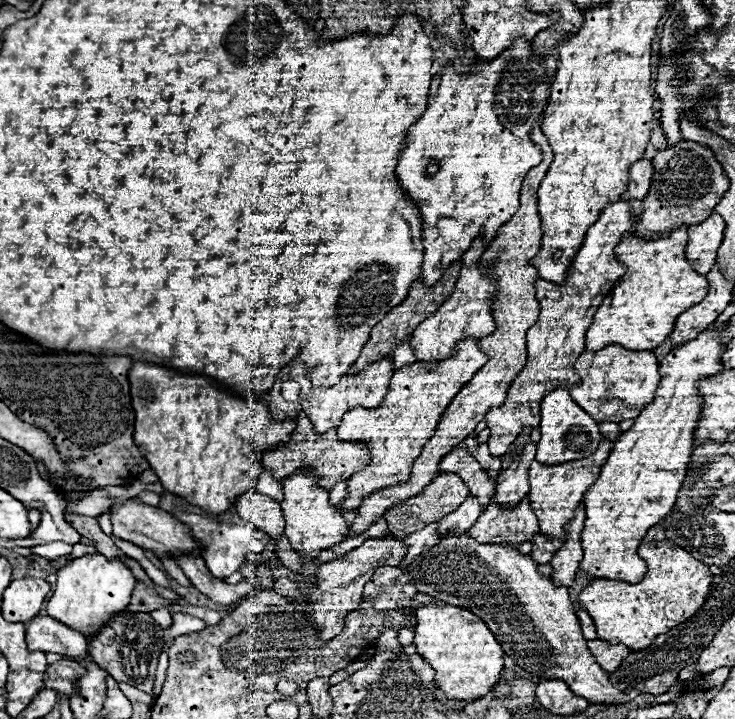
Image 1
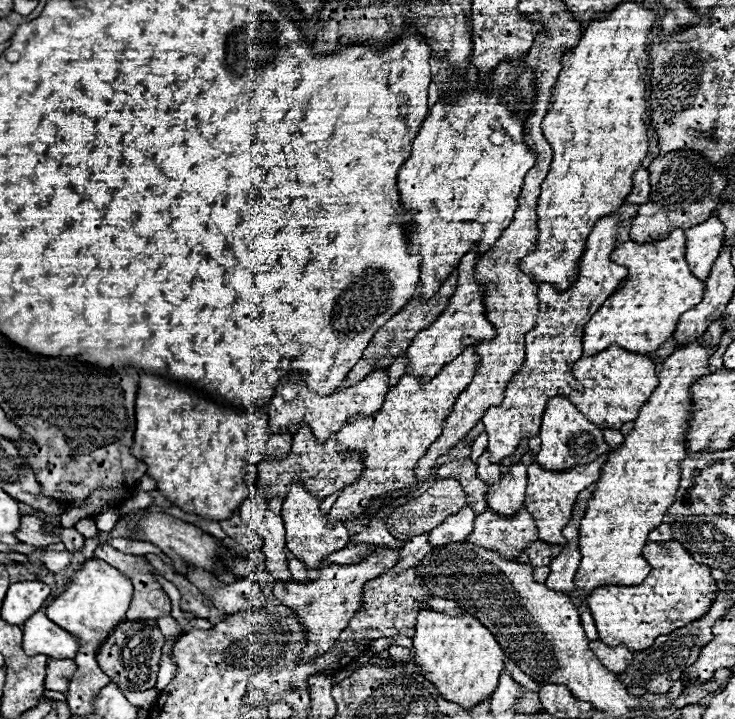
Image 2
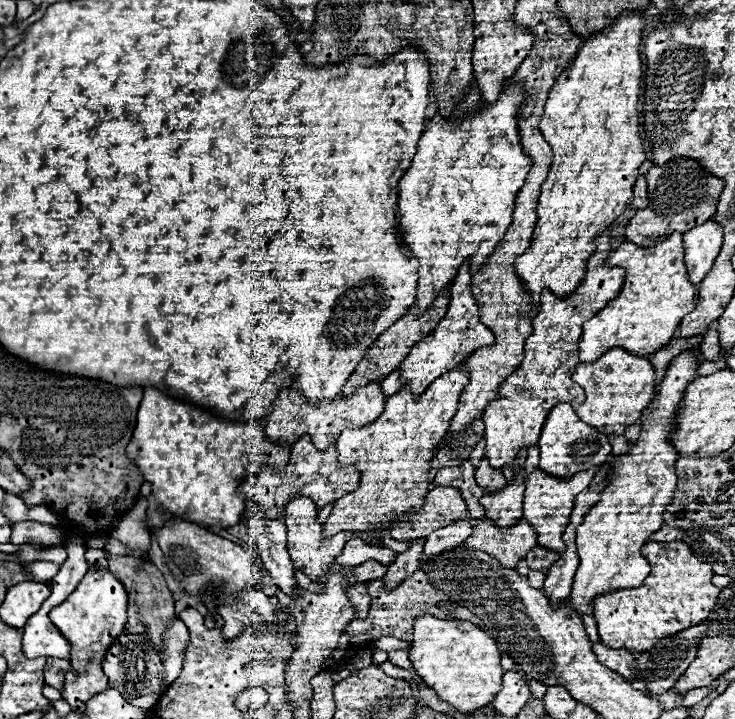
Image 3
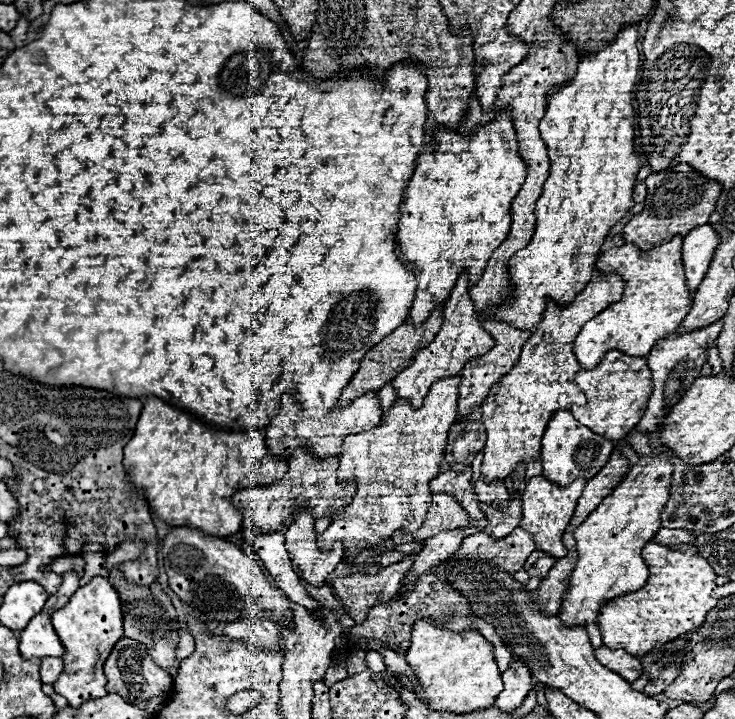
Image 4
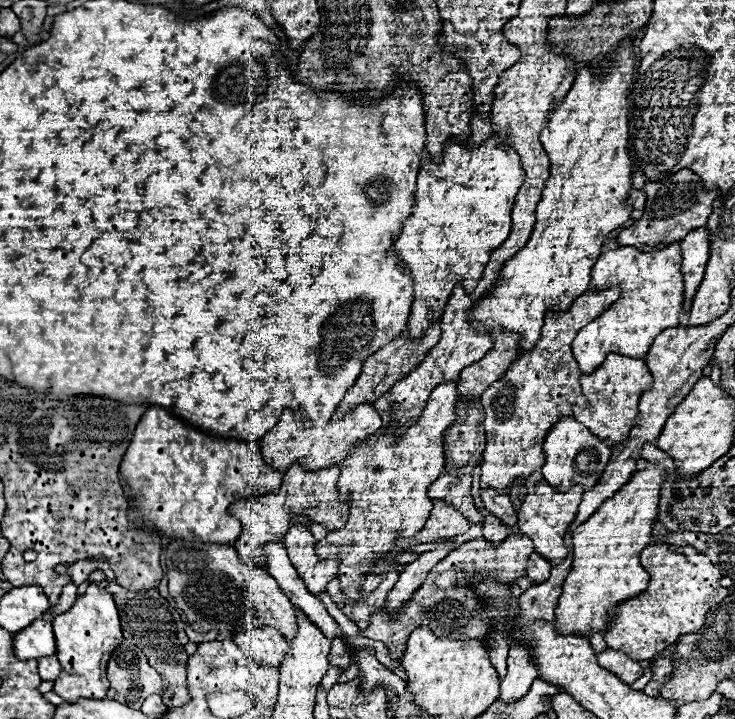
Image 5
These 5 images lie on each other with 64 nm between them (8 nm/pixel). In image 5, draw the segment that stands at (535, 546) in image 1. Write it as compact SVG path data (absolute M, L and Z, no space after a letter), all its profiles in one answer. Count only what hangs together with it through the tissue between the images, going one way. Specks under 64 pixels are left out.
M534 552L534 554L530 554L526 576L532 580L532 584L542 584L544 580L548 580L550 568L552 568L552 564L546 558L542 558L540 554Z

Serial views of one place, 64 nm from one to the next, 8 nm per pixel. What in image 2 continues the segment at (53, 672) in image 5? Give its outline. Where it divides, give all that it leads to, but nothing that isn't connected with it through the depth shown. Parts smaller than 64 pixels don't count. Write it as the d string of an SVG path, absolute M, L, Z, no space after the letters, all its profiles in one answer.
M48 660L46 688L56 692L66 692L72 672L76 672L76 664L72 660Z

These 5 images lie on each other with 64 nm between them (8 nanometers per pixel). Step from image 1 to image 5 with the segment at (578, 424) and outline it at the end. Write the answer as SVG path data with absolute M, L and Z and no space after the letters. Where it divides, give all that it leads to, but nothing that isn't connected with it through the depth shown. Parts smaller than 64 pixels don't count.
M562 418L558 424L554 424L554 428L548 432L544 440L546 454L546 462L542 466L544 480L548 480L548 484L552 484L554 488L560 488L560 492L566 492L568 488L572 488L572 484L580 484L586 492L588 488L592 488L592 484L596 484L596 480L600 480L610 460L610 452L612 450L604 442L592 436L574 418Z

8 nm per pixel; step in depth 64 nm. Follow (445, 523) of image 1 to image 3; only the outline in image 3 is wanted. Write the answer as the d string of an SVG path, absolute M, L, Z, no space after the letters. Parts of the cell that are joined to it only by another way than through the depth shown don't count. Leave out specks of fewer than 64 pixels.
M458 520L450 526L432 532L430 536L426 536L420 564L424 564L424 560L432 560L432 556L440 556L440 552L448 552L448 548L458 548L460 544L464 544L470 532L472 532L472 524L468 520Z

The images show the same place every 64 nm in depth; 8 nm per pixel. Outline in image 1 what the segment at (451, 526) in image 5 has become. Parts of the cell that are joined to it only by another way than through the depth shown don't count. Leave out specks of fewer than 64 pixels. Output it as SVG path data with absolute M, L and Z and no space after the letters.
M438 474L416 498L408 498L408 500L392 506L384 514L384 518L388 522L388 530L392 532L392 536L396 536L398 540L402 540L404 536L412 534L412 532L420 532L420 528L424 528L420 524L438 522L446 514L454 512L466 498L468 498L468 488L466 488L466 484L456 474Z

